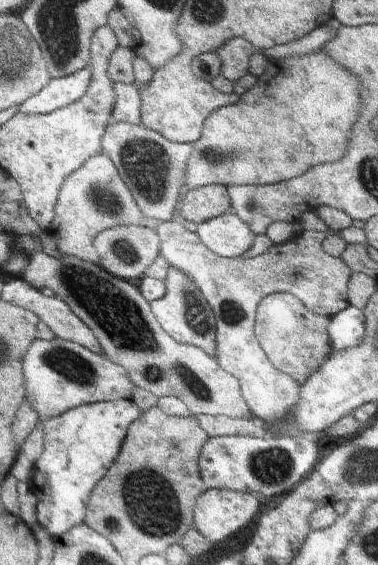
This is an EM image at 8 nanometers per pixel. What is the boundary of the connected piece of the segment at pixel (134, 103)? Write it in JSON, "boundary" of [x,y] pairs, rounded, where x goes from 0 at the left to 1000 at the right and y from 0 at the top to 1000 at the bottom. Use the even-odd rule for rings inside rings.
{"boundary":[[[304,145],[299,149],[299,158],[307,168],[307,177],[296,205],[310,216],[357,221],[373,219],[373,173],[357,150]]]}

